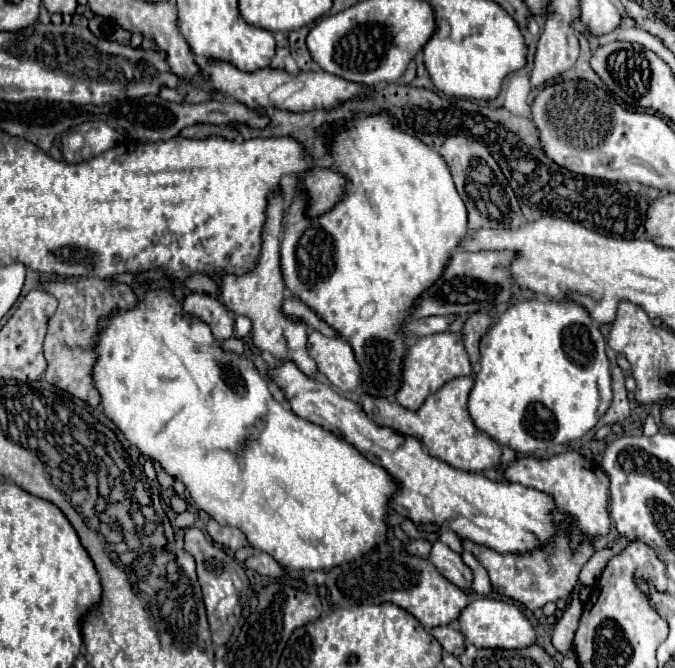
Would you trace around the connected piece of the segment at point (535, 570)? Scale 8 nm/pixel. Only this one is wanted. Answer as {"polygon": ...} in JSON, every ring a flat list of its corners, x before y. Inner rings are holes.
{"polygon":[[557,534,557,538,549,546,545,546,543,550,533,550,527,556,515,556,515,554,505,556,505,554,497,554,491,548,473,544,469,540,463,542,463,548,465,550,469,548,473,552,473,556,489,572,489,578,491,578,491,584,493,584,493,590,495,592,499,592,503,596,509,596,509,598,513,598,517,602,521,602,529,610,543,608,547,602,559,602,559,600,567,602,567,598,571,596,571,592,573,592,573,588,577,584,577,576,579,576,581,566,595,552,593,544,581,544,579,552,573,554,569,550,569,540,567,540,565,534]]}

